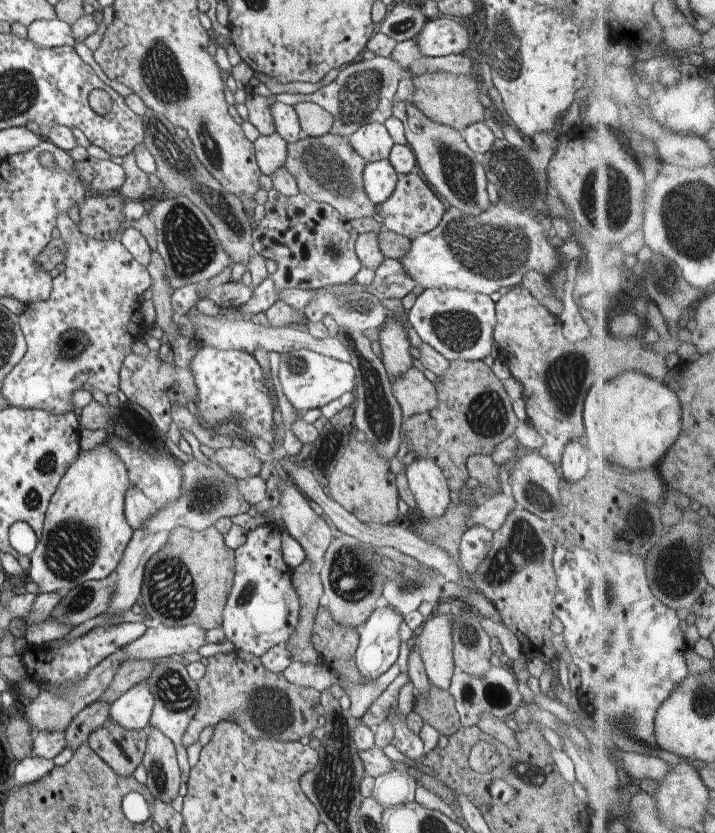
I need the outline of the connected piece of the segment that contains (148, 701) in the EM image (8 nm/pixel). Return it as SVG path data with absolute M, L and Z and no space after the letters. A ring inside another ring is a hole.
M147 680L130 688L109 706L109 719L121 728L146 730L153 710L153 697Z

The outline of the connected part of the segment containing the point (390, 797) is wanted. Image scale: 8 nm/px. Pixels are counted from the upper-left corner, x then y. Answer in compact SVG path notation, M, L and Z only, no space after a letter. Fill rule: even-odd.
M391 770L381 775L374 786L371 798L383 808L415 801L415 791L420 785L415 777L406 772Z

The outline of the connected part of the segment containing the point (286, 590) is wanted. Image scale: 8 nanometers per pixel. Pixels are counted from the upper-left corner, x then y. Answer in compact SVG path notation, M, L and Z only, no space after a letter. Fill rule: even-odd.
M265 523L247 532L246 542L235 551L233 586L223 609L222 630L235 650L262 657L270 648L286 645L298 625L300 598L291 579L293 570L283 560L280 524Z

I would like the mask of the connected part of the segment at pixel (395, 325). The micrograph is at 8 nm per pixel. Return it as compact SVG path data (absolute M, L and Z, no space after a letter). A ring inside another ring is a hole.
M394 316L380 331L381 362L389 375L390 382L413 367L413 357L409 352L411 345L407 338L408 327L408 322L402 326Z

